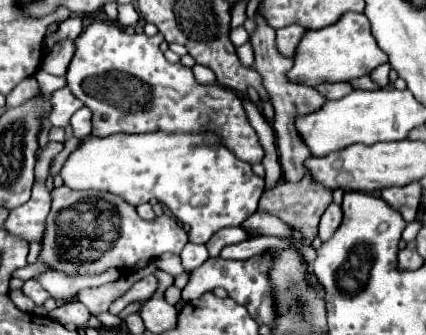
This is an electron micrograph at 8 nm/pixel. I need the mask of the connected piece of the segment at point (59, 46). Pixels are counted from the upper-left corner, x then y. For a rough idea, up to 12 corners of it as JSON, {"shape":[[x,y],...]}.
{"shape":[[59,40],[41,68],[63,76],[75,54],[73,40]]}

